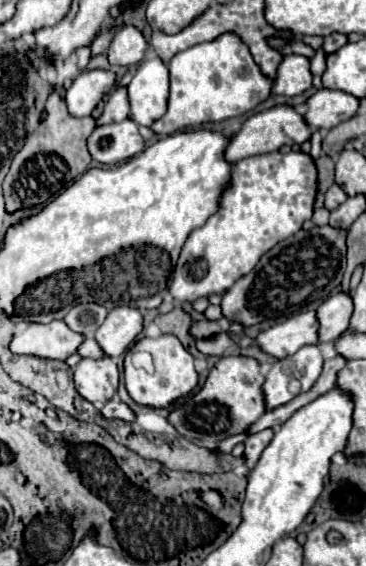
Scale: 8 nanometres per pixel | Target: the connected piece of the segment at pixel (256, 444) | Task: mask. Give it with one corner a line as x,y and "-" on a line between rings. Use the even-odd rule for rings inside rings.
267,429
267,431
261,431
261,433
249,435
249,437
245,439
245,453
243,453
243,457
245,457
247,469
253,469
253,467
255,467
255,463
259,461
259,455
261,455
263,449
267,447
267,443
271,441
271,435
273,435
273,431

